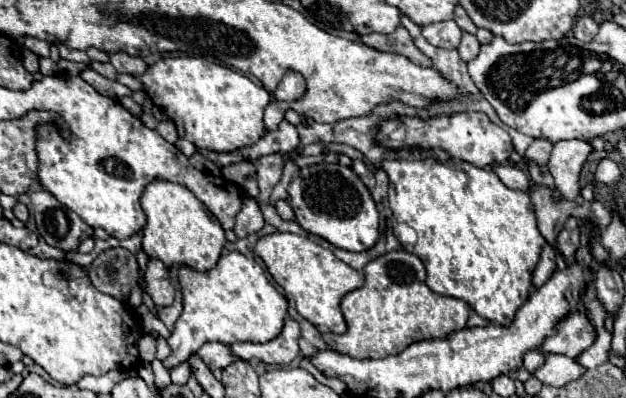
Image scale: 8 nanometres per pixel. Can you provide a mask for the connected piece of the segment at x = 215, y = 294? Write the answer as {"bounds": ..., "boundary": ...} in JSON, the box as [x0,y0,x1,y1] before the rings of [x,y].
{"bounds":[164,251,286,369],"boundary":[[[238,251],[224,253],[216,267],[210,271],[192,271],[180,267],[180,285],[184,295],[184,311],[174,325],[168,339],[172,355],[164,359],[164,365],[172,369],[202,347],[206,341],[218,341],[224,345],[234,343],[268,343],[280,335],[286,319],[286,299],[266,279],[264,269]]]}

